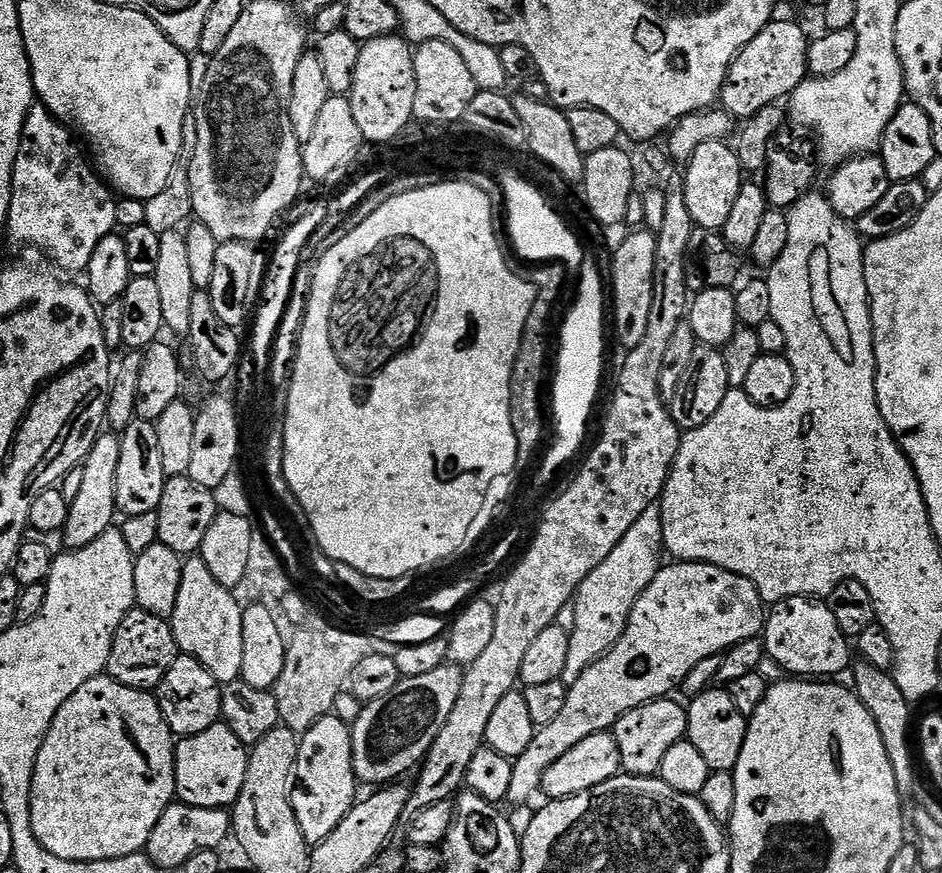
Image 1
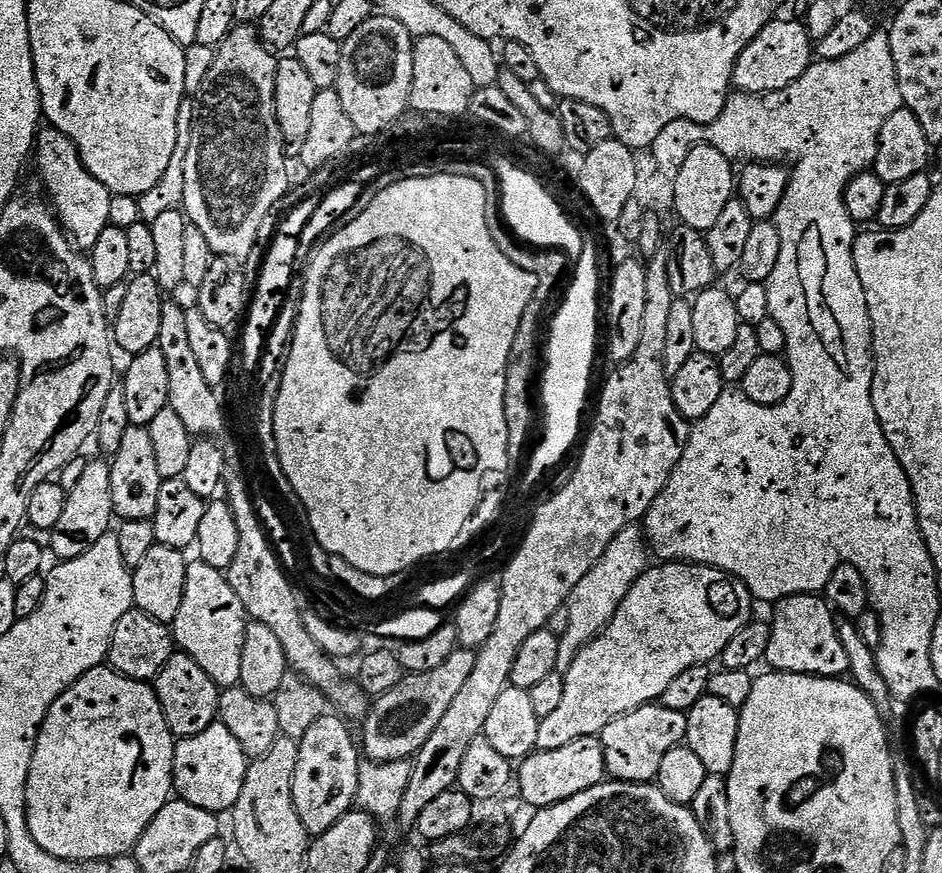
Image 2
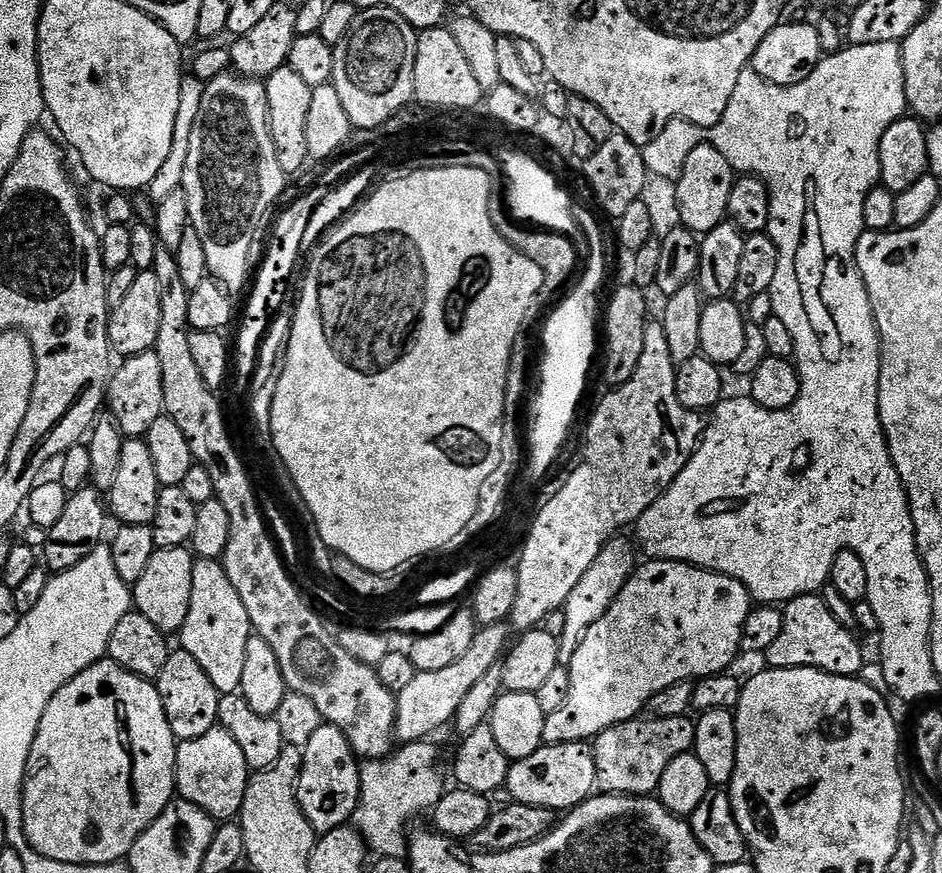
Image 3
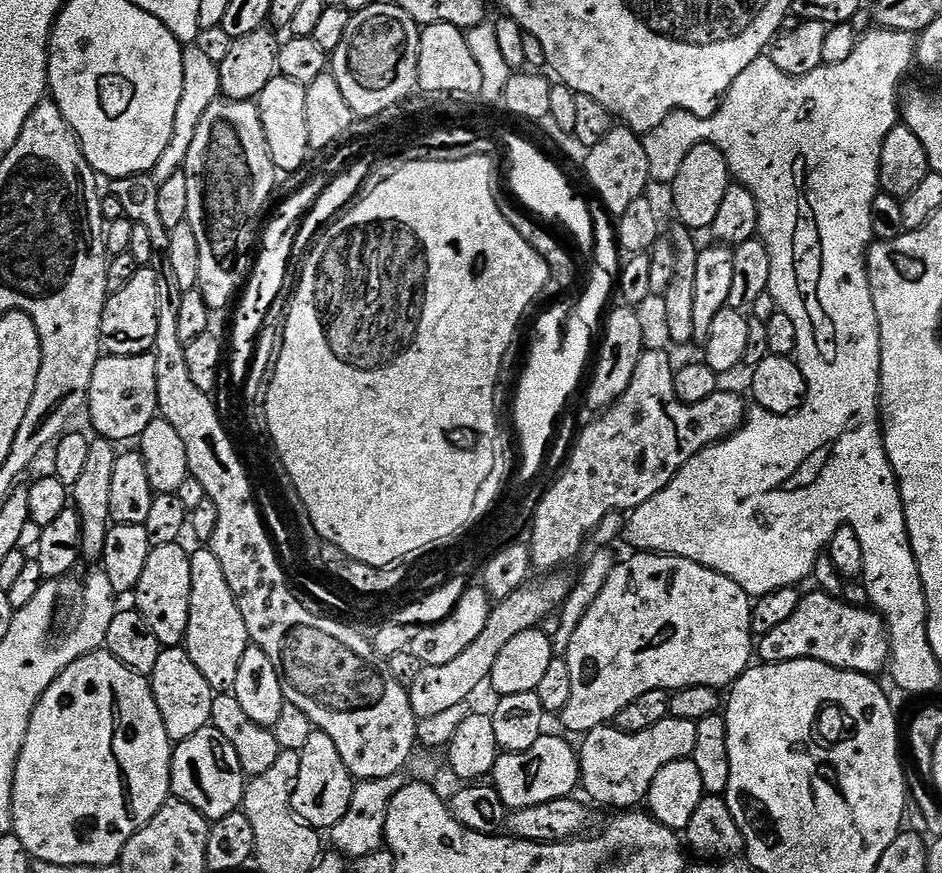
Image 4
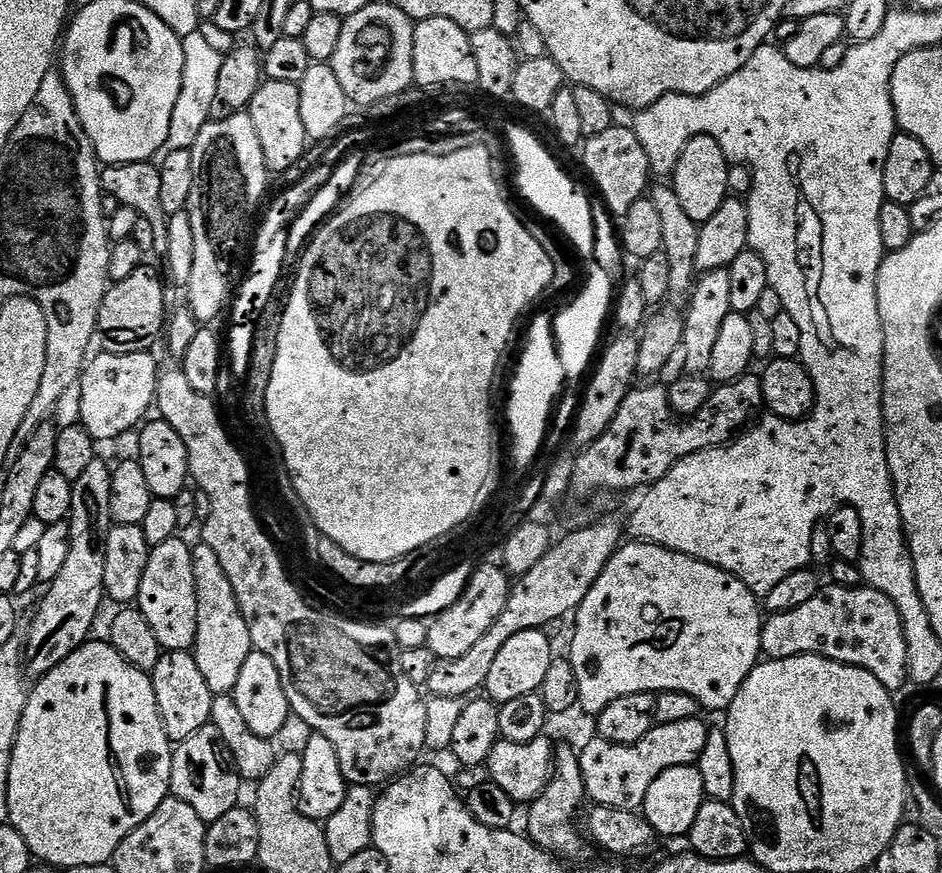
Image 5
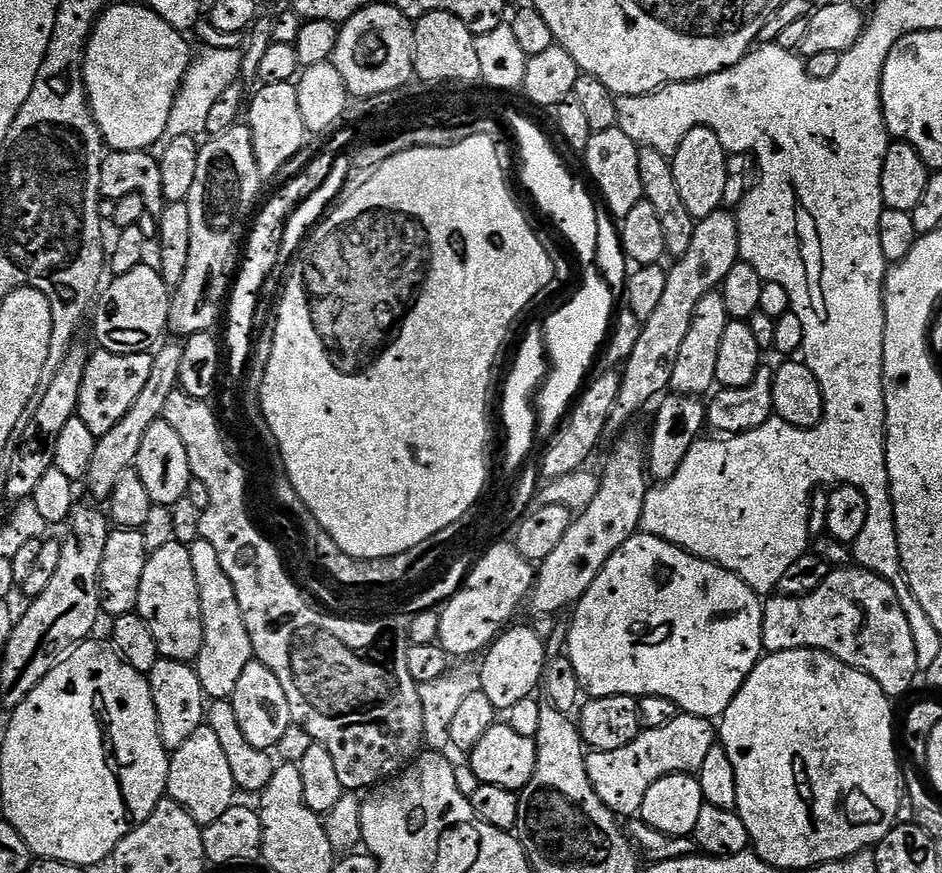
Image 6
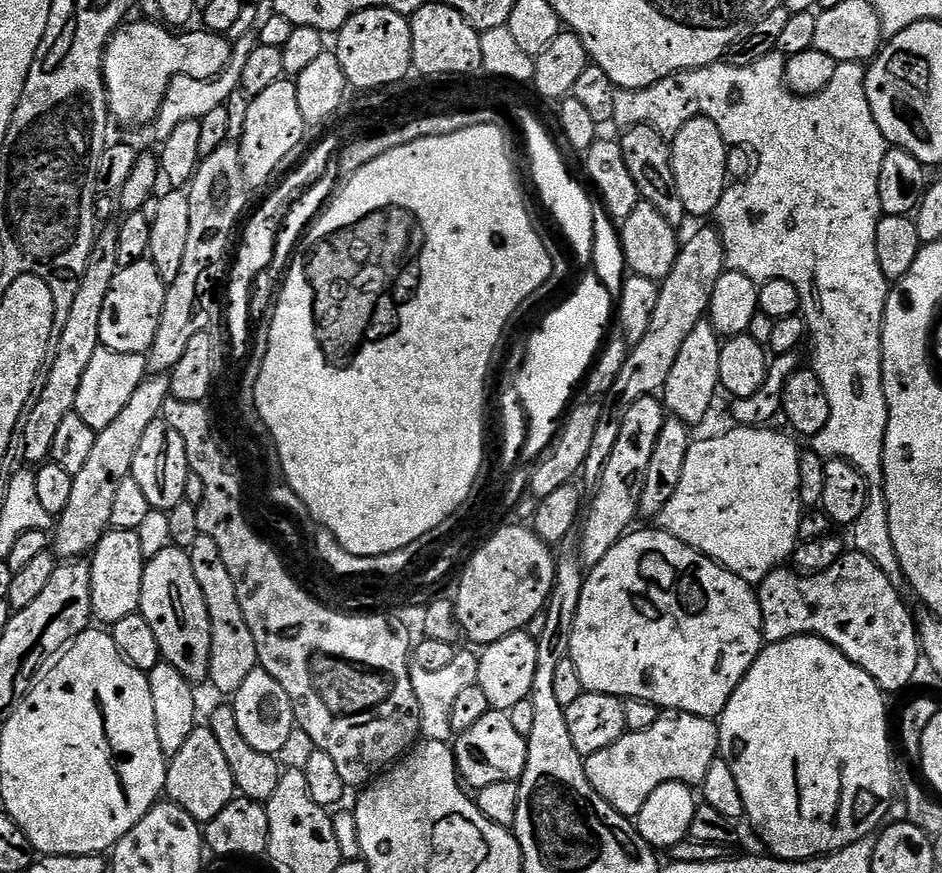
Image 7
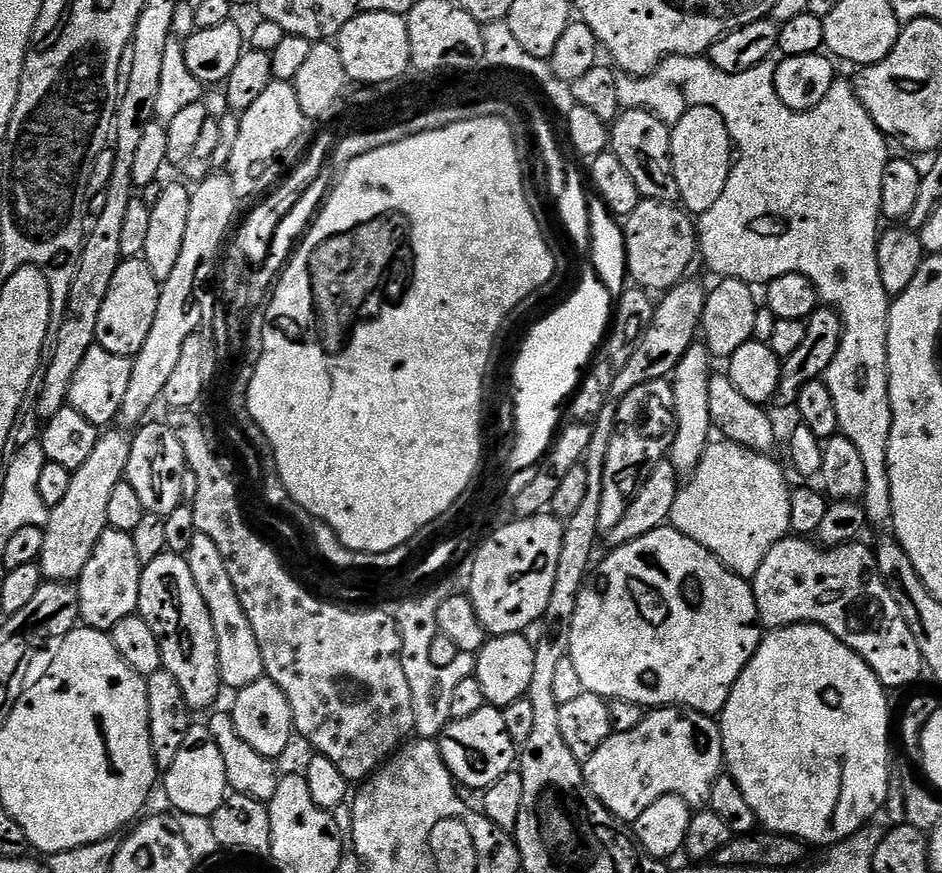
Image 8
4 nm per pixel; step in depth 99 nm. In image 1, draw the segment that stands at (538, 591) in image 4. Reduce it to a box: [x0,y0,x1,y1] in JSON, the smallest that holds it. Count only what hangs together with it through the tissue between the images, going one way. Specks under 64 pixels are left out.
[351,662,464,786]

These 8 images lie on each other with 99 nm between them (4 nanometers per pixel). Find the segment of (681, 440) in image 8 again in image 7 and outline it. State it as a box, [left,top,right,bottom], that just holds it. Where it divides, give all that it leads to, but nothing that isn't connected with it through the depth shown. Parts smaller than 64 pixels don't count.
[662,318,722,426]

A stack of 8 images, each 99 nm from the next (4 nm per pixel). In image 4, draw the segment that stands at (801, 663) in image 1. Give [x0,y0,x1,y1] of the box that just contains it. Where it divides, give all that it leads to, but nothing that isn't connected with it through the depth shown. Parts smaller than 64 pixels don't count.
[758,590,890,677]

